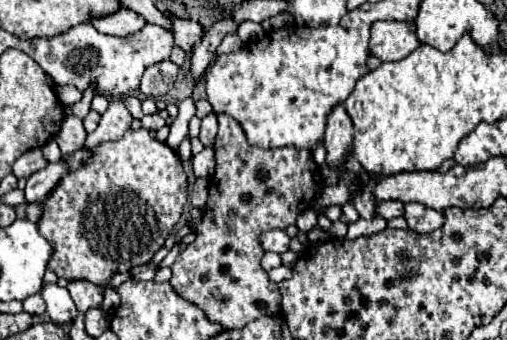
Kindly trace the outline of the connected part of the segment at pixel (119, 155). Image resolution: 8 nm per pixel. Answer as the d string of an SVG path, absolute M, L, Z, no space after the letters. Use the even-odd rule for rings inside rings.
M146 127L136 131L130 129L118 141L100 143L92 155L92 161L86 167L68 173L44 205L38 227L40 235L48 239L54 249L48 269L68 281L86 279L92 283L106 283L114 273L146 265L178 223L186 201L188 183L178 153L170 145L158 141Z

